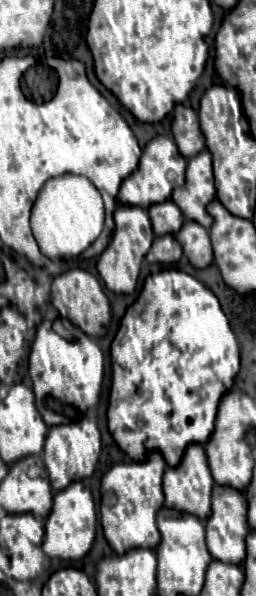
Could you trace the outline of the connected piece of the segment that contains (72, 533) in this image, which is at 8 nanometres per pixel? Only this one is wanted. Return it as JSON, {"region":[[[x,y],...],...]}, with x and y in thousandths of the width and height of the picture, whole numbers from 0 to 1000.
{"region":[[[281,809],[258,822],[211,829],[211,849],[172,879],[172,926],[195,936],[234,940],[320,940],[367,913],[375,899],[375,849],[352,822],[320,809]]]}

